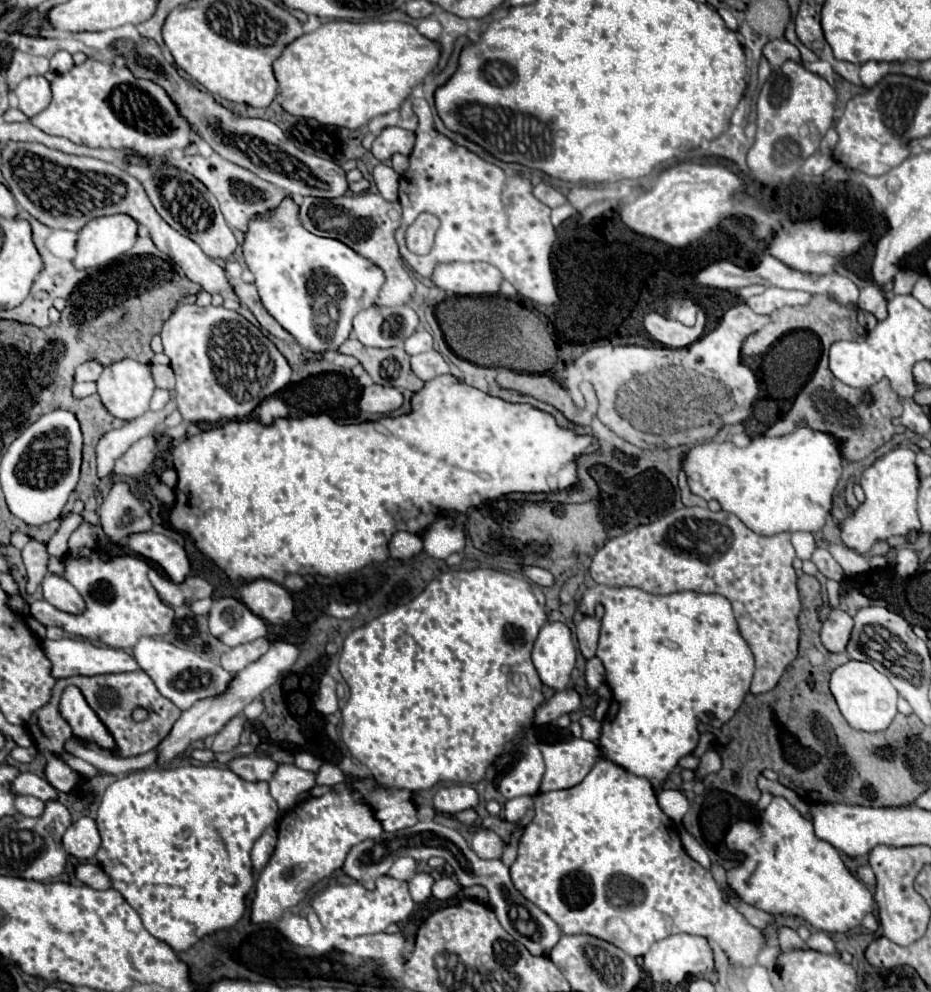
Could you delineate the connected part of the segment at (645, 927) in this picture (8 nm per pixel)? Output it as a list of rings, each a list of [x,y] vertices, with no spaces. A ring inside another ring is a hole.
[[[599,757],[589,775],[575,787],[539,793],[533,803],[535,817],[519,839],[519,855],[511,865],[515,887],[541,911],[545,911],[563,933],[589,933],[621,947],[631,957],[645,955],[649,947],[673,933],[705,935],[717,943],[731,965],[751,967],[757,963],[767,937],[753,927],[733,905],[725,903],[709,869],[691,859],[675,831],[673,821],[659,809],[653,783],[625,771],[621,765]]]

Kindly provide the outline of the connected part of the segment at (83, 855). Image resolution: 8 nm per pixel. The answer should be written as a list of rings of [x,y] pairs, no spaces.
[[[81,817],[75,821],[63,835],[63,847],[69,855],[77,857],[79,861],[91,859],[101,845],[97,825],[91,817]]]

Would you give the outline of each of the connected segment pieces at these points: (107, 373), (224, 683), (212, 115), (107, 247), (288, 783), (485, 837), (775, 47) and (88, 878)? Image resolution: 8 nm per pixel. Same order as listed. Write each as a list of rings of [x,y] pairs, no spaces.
[[[123,359],[105,367],[97,379],[99,395],[107,411],[119,419],[135,419],[149,409],[155,383],[147,365]]]
[[[141,637],[133,649],[133,657],[139,663],[139,667],[153,679],[159,693],[163,697],[167,697],[169,701],[173,701],[181,711],[189,709],[193,703],[197,703],[201,699],[223,695],[229,689],[231,681],[235,679],[235,675],[225,671],[221,665],[215,665],[215,663],[199,657],[193,651],[175,647],[163,639],[155,639],[155,637]]]
[[[117,39],[115,49],[125,57],[127,67],[137,77],[153,79],[157,85],[161,85],[169,93],[169,97],[177,103],[177,107],[181,107],[181,115],[185,115],[185,119],[189,119],[189,123],[195,125],[195,129],[203,135],[203,139],[223,159],[229,159],[231,163],[249,169],[257,177],[285,189],[293,197],[309,195],[309,197],[333,199],[333,197],[341,197],[349,191],[345,171],[339,165],[297,149],[285,137],[285,133],[271,121],[233,117],[231,111],[225,109],[223,105],[219,105],[209,93],[201,91],[199,87],[195,87],[187,79],[183,79],[177,73],[177,69],[169,61],[165,61],[165,57],[155,41],[151,41],[151,39],[139,39],[139,41]]]
[[[117,213],[117,215],[109,215],[109,217],[97,217],[91,219],[77,237],[77,255],[73,259],[75,267],[81,270],[99,270],[107,267],[122,256],[137,256],[137,255],[153,255],[167,260],[167,256],[163,254],[154,245],[151,238],[142,239],[142,243],[138,240],[138,230],[141,225],[125,213]]]
[[[283,763],[273,773],[269,787],[271,787],[271,795],[275,797],[279,809],[285,811],[297,803],[297,797],[301,793],[309,793],[315,787],[315,775],[299,769],[297,765]]]
[[[483,829],[473,837],[471,847],[481,859],[501,859],[505,843],[501,841],[501,837],[497,833],[493,833],[489,829]]]
[[[775,39],[775,41],[769,41],[765,47],[763,47],[763,55],[767,57],[767,61],[771,63],[773,69],[781,67],[785,61],[801,61],[799,57],[799,49],[791,43],[787,43],[785,39]]]
[[[75,863],[75,877],[91,889],[109,889],[111,881],[107,873],[93,863]]]

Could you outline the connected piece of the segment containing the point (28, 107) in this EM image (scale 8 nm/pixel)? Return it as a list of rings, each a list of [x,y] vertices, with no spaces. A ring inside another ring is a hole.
[[[27,77],[17,85],[15,97],[17,97],[17,109],[25,113],[29,119],[33,119],[49,105],[51,99],[49,81],[45,77]]]

